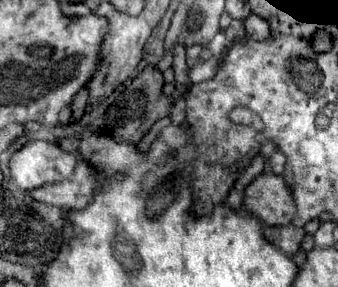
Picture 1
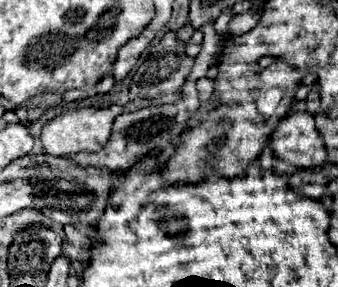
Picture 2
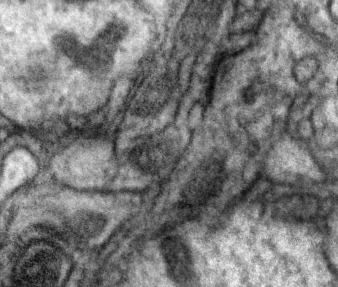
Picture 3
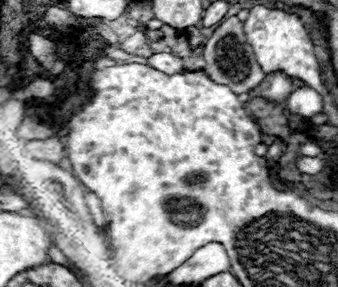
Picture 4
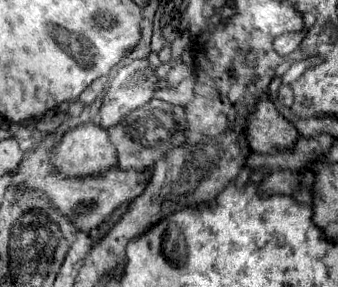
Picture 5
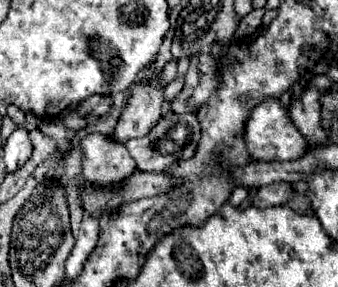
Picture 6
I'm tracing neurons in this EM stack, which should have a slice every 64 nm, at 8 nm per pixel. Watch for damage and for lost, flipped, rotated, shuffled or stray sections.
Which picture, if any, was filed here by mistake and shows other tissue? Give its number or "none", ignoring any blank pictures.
4

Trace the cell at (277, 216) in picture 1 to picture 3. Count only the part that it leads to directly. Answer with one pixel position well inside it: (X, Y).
(288, 162)

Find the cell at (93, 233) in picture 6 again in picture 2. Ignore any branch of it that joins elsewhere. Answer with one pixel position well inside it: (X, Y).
(57, 283)

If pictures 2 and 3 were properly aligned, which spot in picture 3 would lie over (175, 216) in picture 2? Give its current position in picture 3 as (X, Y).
(175, 238)

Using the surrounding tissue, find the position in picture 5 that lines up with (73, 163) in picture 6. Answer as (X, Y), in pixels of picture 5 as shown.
(59, 168)

